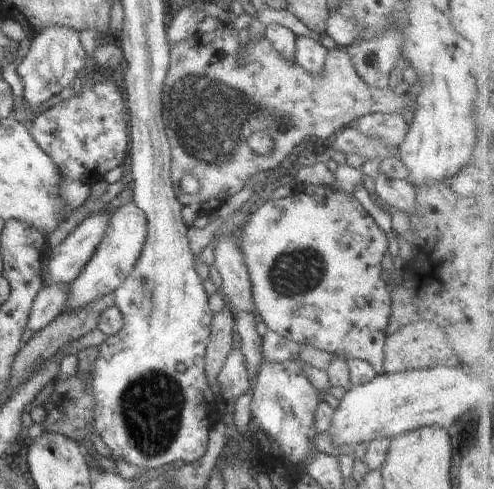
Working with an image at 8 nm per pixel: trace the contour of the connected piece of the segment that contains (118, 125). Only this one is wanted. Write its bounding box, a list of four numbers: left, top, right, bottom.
[27,79,128,184]

